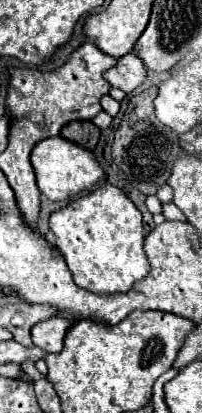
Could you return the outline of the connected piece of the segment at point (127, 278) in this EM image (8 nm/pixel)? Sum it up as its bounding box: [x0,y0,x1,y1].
[49,184,149,294]

